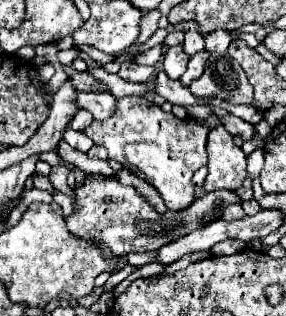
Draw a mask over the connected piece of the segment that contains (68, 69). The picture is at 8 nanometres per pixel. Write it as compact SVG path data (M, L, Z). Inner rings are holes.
M63 66L63 70L65 70L65 74L67 76L71 76L71 82L75 84L75 88L77 90L83 90L83 92L87 92L87 90L105 90L105 86L101 84L101 82L97 82L87 70L85 72L77 72L73 66Z

